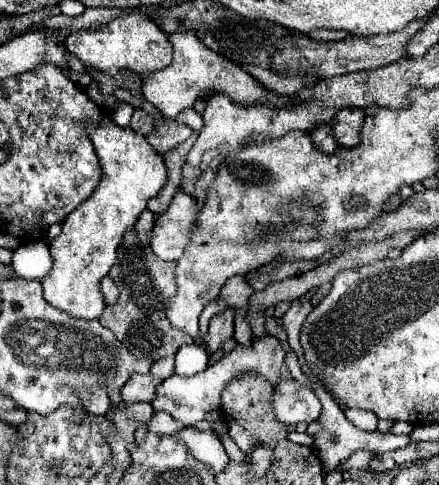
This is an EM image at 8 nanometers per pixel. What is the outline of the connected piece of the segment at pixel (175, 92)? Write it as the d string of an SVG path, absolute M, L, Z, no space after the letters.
M193 31L187 33L171 33L169 41L173 45L173 59L163 71L153 73L153 77L143 79L143 95L145 99L161 111L161 115L175 119L183 109L189 109L195 105L195 101L209 93L225 93L233 101L241 105L249 103L269 103L269 105L285 105L293 99L287 95L277 95L267 91L257 79L253 79L247 71L243 71L237 63L225 59L223 55L213 53L207 49Z

